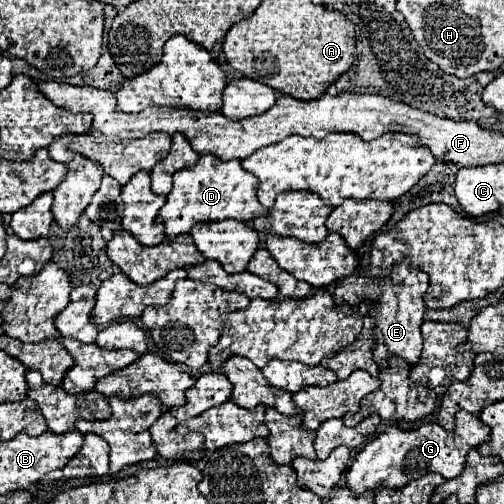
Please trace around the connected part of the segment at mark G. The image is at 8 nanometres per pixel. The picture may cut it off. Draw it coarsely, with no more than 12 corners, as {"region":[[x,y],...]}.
{"region":[[458,412],[390,426],[356,454],[344,484],[354,496],[402,488],[428,472],[456,478],[490,428]]}

